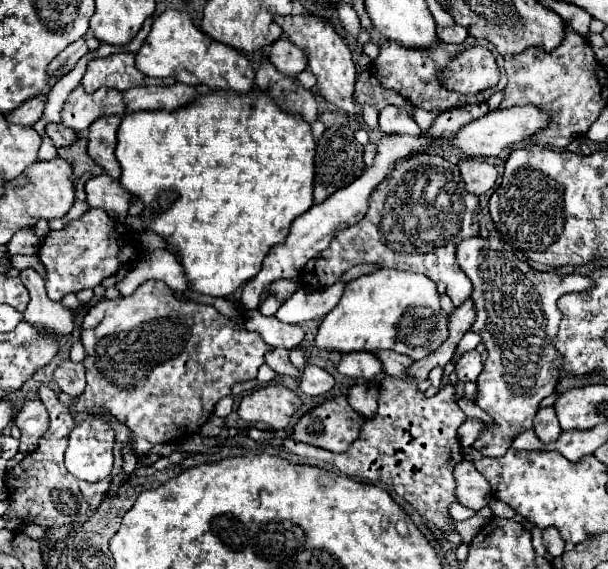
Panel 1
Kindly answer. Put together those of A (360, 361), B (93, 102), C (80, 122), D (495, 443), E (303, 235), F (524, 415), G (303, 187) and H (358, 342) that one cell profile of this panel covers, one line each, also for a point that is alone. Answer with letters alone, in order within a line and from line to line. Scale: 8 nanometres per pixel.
A
B C
D F
E
G
H

